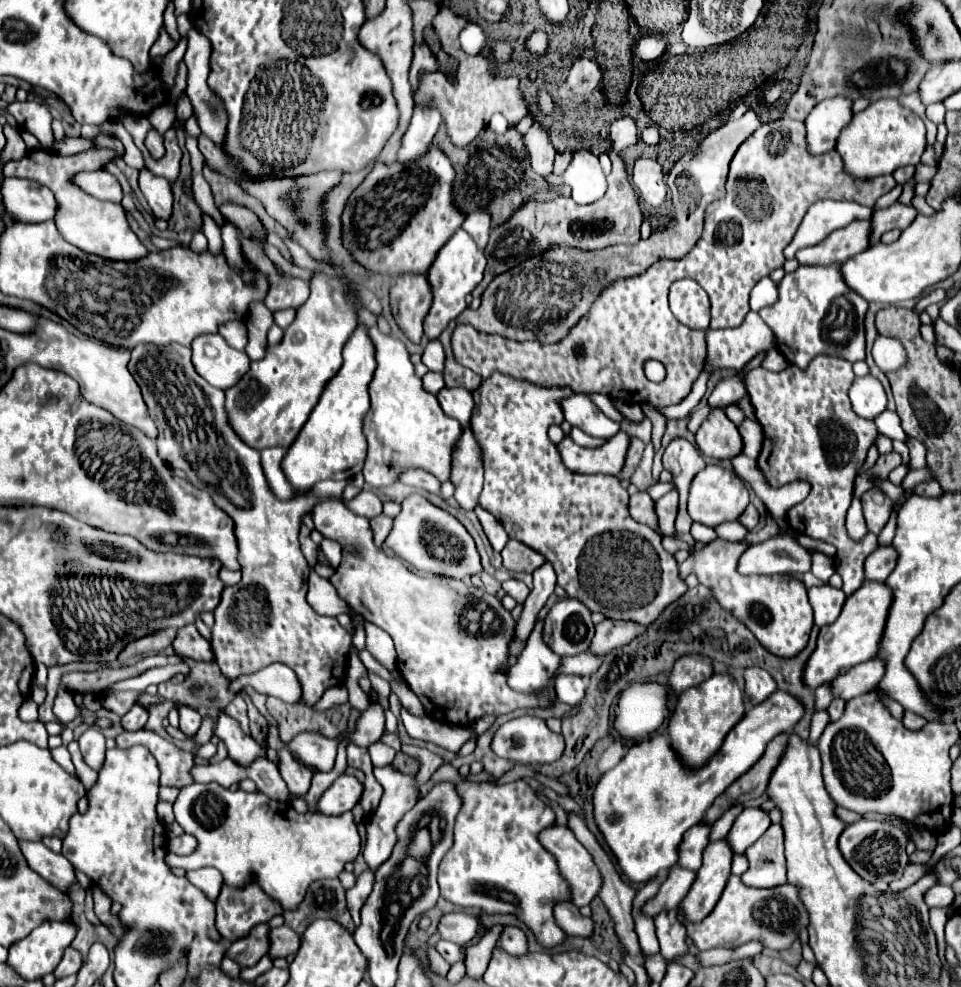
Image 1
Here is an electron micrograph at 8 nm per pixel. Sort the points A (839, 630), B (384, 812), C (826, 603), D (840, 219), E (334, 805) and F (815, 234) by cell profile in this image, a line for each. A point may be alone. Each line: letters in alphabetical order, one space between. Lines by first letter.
A
B
C
D F
E

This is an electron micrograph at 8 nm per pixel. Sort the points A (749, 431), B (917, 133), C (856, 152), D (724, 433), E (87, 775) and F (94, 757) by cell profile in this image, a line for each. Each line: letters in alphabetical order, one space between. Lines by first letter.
A
B C
D
E
F

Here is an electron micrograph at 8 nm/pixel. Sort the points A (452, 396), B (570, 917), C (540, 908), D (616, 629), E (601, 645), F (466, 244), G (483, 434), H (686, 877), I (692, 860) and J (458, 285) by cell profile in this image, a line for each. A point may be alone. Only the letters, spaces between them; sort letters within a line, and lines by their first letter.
A
B
C
D E
F J
G
H
I

